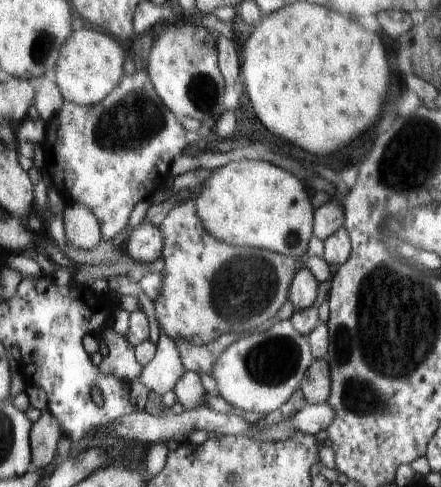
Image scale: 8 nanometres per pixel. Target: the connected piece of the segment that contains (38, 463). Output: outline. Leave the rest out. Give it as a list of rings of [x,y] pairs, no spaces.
[[[41,410],[40,418],[30,431],[30,448],[33,449],[34,470],[43,470],[54,460],[56,444],[64,434],[58,419],[48,410]]]

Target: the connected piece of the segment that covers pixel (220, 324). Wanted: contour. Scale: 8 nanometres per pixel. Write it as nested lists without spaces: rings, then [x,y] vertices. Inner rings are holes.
[[[192,196],[172,207],[159,227],[163,236],[162,255],[165,266],[161,272],[164,280],[160,286],[160,296],[155,302],[155,313],[158,329],[173,341],[182,338],[194,346],[206,346],[230,332],[239,334],[254,331],[264,322],[273,319],[286,302],[290,283],[298,270],[310,270],[319,283],[330,281],[332,277],[329,264],[323,258],[312,256],[308,252],[302,256],[284,256],[268,250],[232,246],[216,240],[196,216],[195,199]]]

